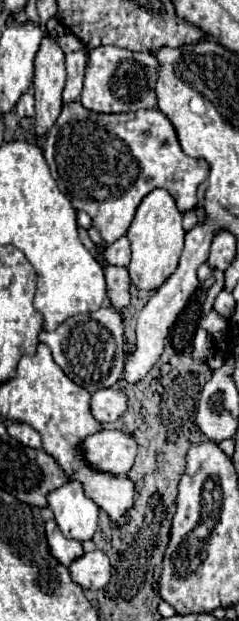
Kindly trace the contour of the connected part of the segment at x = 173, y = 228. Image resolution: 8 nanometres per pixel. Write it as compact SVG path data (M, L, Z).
M155 189L141 201L127 237L131 241L131 263L127 265L131 283L141 291L159 289L165 279L177 269L185 237L181 227L181 213L165 189Z

